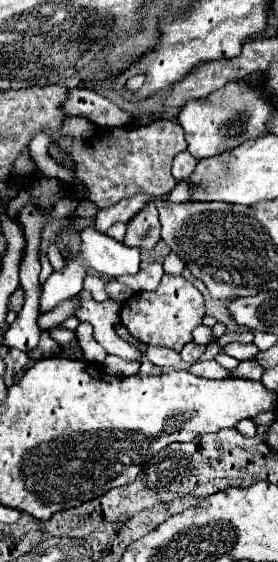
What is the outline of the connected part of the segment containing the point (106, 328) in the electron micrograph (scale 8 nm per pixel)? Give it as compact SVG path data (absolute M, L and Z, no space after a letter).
M82 289L82 293L78 295L80 299L80 307L76 311L76 317L80 321L88 321L94 327L94 339L110 353L116 357L122 357L126 361L136 361L142 363L142 355L140 351L126 343L124 339L120 339L114 331L114 325L120 321L120 305L112 299L108 301L94 301L92 295L88 291Z

